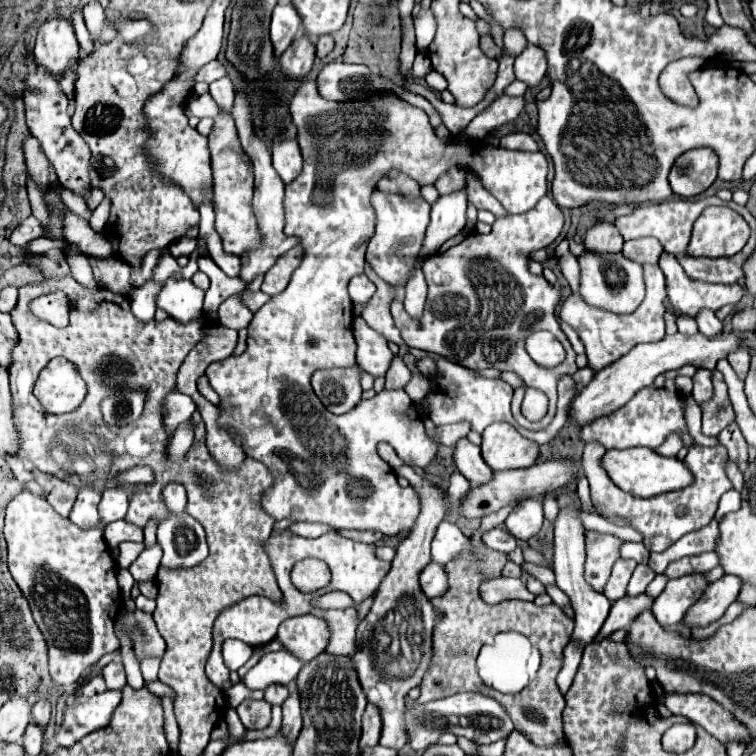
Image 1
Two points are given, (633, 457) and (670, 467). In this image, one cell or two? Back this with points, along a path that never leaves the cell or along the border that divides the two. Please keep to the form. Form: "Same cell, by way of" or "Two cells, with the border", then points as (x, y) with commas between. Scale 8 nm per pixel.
Same cell, by way of (649, 469)

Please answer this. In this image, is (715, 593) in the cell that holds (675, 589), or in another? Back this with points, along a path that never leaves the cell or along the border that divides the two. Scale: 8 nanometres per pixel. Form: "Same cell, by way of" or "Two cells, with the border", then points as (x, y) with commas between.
Two cells, with the border (681, 622), (688, 608), (691, 608), (692, 604), (695, 604), (701, 598), (709, 584)

